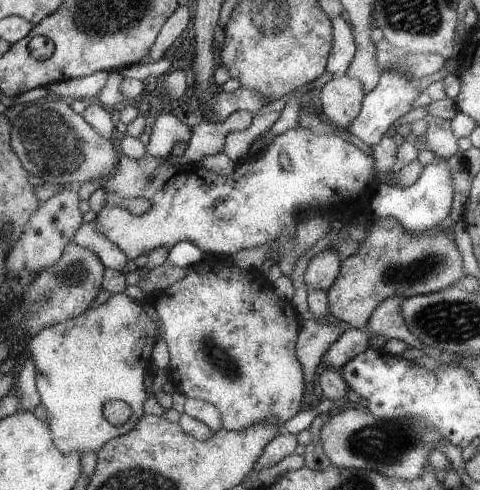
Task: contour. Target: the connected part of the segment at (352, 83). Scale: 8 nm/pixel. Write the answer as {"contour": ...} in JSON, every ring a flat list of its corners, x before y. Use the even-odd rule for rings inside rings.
{"contour":[[347,76,331,79,321,87,320,110,335,127,346,129,359,114,363,95,359,80]]}

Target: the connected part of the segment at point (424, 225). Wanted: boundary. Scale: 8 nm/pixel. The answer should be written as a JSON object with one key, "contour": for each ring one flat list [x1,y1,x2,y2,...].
{"contour":[[437,157,435,162,422,167,417,180,405,189,378,183,371,196,369,208,383,217,394,216,402,229,408,233,422,233,448,222,447,216,453,193,447,161,443,157]]}

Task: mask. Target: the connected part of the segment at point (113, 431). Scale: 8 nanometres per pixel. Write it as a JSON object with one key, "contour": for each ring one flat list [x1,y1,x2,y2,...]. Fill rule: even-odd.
{"contour":[[115,293,110,295,109,298,97,308,88,308,84,310,81,314,78,314,72,319,64,320,63,322,57,323,53,326,48,326,47,328,41,329,31,341,28,342,27,350,31,354,31,361,34,364,34,378,36,384,36,390,39,393,40,404,44,406,46,412,46,423,50,427,50,435,52,443,55,448,61,452,61,454,69,453,79,453,85,451,93,451,96,453,101,446,105,444,109,439,116,437,117,435,122,435,126,433,137,421,138,418,143,415,142,406,146,399,145,387,142,385,143,379,146,377,151,369,150,365,150,351,151,347,157,340,156,324,145,315,145,311,141,309,139,302,134,302,130,300,125,293],[108,400,120,400,126,402,131,409,131,414,129,418,119,426,112,425,102,413,102,404]]}

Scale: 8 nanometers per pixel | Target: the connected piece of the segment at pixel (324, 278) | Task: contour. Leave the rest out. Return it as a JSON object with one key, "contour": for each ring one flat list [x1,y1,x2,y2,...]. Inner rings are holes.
{"contour":[[325,249,309,259,304,271,306,292,313,289,327,291,339,272,340,262,335,249]]}

